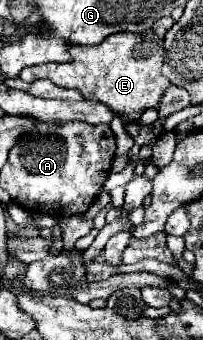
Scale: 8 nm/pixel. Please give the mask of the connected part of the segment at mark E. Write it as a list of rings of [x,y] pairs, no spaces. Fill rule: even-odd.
[[[152,31],[114,33],[100,45],[70,45],[68,51],[72,55],[72,61],[22,69],[20,79],[32,83],[44,77],[60,87],[78,89],[84,99],[100,101],[116,115],[126,115],[132,121],[138,121],[146,109],[156,107],[160,103],[164,87],[170,83],[162,75],[162,39]]]

